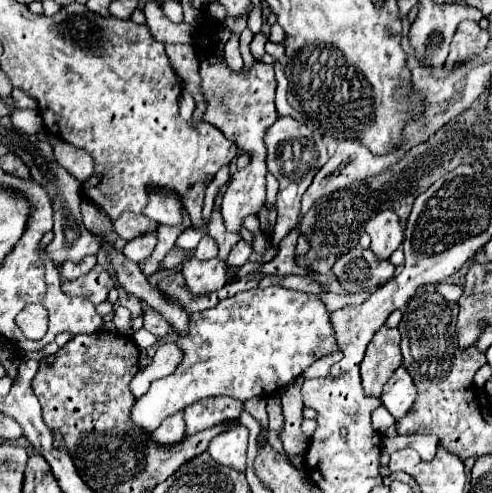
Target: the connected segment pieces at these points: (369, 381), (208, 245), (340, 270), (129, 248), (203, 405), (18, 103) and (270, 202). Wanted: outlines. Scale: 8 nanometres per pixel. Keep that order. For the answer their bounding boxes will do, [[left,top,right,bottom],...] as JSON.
[[360,326,400,398],[194,234,218,260],[332,246,396,294],[124,232,156,264],[184,396,242,438],[12,90,38,108],[265,172,279,210]]

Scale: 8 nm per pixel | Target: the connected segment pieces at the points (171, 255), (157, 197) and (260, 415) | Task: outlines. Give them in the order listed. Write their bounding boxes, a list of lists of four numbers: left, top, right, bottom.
[[162,248,184,268],[144,190,184,226],[244,398,268,426]]

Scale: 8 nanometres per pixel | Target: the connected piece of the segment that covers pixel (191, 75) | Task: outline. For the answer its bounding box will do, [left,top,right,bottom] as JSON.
[166,44,204,122]

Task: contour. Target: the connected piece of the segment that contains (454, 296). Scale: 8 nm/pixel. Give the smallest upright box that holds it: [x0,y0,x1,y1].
[438,284,464,302]

